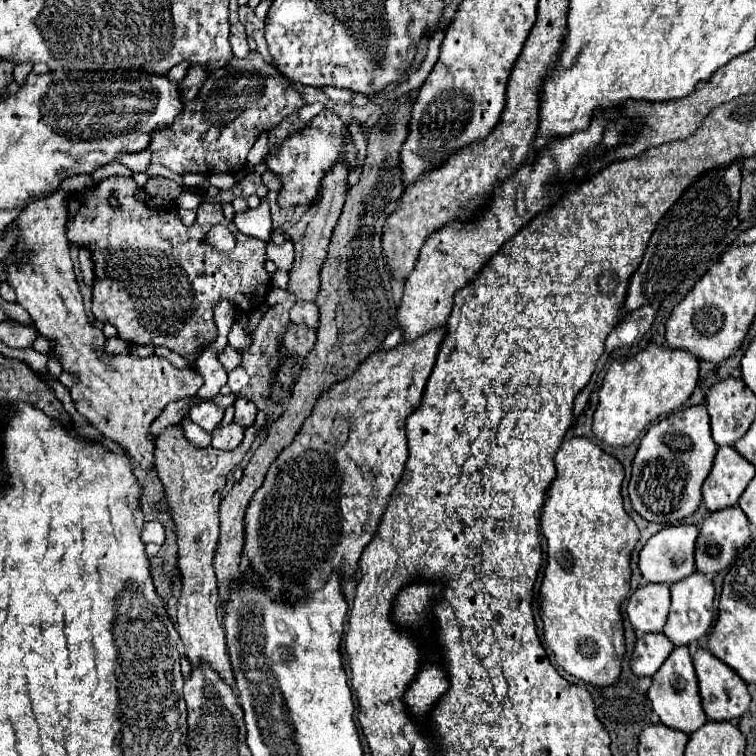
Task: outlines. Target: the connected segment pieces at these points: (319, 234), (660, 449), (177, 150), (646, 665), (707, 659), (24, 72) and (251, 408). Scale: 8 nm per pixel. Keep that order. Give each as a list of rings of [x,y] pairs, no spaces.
[[[341,159],[323,177],[319,197],[309,205],[309,209],[303,213],[303,217],[295,225],[283,227],[283,231],[287,231],[295,241],[295,263],[293,263],[291,271],[289,271],[289,291],[295,295],[297,301],[313,303],[313,299],[317,297],[317,287],[321,287],[319,269],[321,269],[321,263],[325,261],[325,251],[327,251],[333,227],[337,225],[337,219],[341,215],[341,207],[345,203],[345,195],[347,195],[347,189],[349,189],[347,177],[349,177],[349,167]]]
[[[705,405],[687,407],[661,419],[641,439],[633,459],[633,475],[629,481],[633,509],[643,519],[659,525],[673,525],[693,515],[701,503],[701,487],[709,475],[715,453],[717,445],[711,439],[709,413]]]
[[[251,51],[245,59],[233,57],[223,69],[217,69],[217,73],[207,77],[197,97],[185,105],[169,127],[153,133],[153,141],[149,145],[153,153],[151,161],[165,165],[179,175],[235,175],[247,167],[247,153],[259,133],[273,129],[283,117],[303,105],[305,103],[293,85],[283,81],[283,75],[271,63],[265,63],[257,51]]]
[[[645,633],[637,639],[633,659],[631,659],[631,671],[635,675],[647,675],[651,677],[661,663],[673,653],[673,643],[665,639],[661,633]]]
[[[699,647],[693,655],[693,665],[695,665],[695,673],[699,679],[699,693],[703,699],[703,709],[707,719],[711,721],[731,721],[741,717],[751,703],[749,691],[747,691],[747,683],[725,663],[721,663],[709,649]]]
[[[21,63],[21,65],[15,67],[13,77],[15,77],[15,83],[17,83],[19,87],[25,85],[25,79],[27,79],[27,75],[31,73],[31,69],[33,69],[33,63]]]
[[[239,397],[235,401],[235,423],[241,423],[241,427],[249,427],[255,423],[255,413],[257,413],[257,407],[249,401],[249,399],[243,399]]]

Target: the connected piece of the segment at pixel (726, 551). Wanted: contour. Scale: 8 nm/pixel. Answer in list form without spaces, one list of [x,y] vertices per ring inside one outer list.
[[[731,505],[721,511],[711,513],[701,525],[701,533],[699,533],[697,547],[695,547],[697,571],[701,571],[705,575],[715,575],[715,573],[727,569],[733,563],[739,547],[743,547],[743,543],[747,539],[749,539],[749,521],[747,521],[747,515],[739,509],[739,505]]]

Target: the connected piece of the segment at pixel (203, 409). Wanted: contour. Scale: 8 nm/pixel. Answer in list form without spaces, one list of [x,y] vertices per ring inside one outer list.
[[[205,401],[189,409],[189,419],[199,427],[203,427],[207,433],[211,433],[217,427],[217,423],[223,419],[223,409],[211,401]]]

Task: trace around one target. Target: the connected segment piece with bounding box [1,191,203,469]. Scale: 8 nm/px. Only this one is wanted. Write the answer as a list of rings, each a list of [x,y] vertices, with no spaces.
[[[57,191],[45,199],[35,199],[21,211],[21,215],[7,227],[5,233],[17,231],[17,243],[9,249],[7,257],[1,261],[5,263],[5,279],[17,293],[17,303],[31,315],[31,321],[39,329],[39,333],[47,339],[55,339],[57,347],[55,353],[61,355],[63,371],[73,371],[79,375],[79,385],[71,389],[73,403],[77,411],[93,425],[97,427],[105,439],[119,443],[143,469],[153,469],[153,441],[155,437],[149,437],[149,425],[151,421],[161,413],[161,409],[179,399],[193,397],[199,387],[203,385],[203,377],[195,369],[177,369],[167,359],[161,357],[135,357],[135,355],[115,355],[109,357],[103,353],[105,335],[101,329],[95,329],[85,311],[83,311],[83,299],[79,293],[79,285],[73,273],[73,263],[69,257],[69,241],[65,237],[65,223],[67,223],[67,199],[63,191]]]

